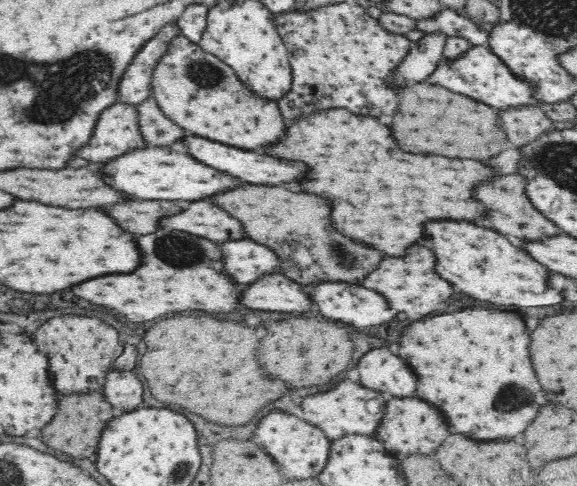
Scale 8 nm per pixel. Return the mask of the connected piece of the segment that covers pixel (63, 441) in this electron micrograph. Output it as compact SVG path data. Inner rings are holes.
M73 393L73 395L65 395L61 401L59 401L59 405L57 405L57 413L55 413L55 417L41 429L41 441L45 443L45 445L49 445L51 449L57 449L57 451L61 451L61 453L67 453L67 455L73 455L73 457L89 457L91 453L93 453L93 449L95 449L95 445L97 445L97 439L99 439L99 435L101 435L101 431L103 431L103 427L105 427L105 423L109 421L109 417L113 417L111 415L111 405L107 405L107 401L103 401L103 395L99 393L99 411L95 409L95 407L89 407L89 399L91 399L93 395L81 395L81 393ZM91 421L93 421L93 443L91 443L91 439L87 439L89 435L91 435ZM73 439L81 439L81 447L85 449L85 451L81 451L81 449L71 449L71 445L69 443L73 443Z

